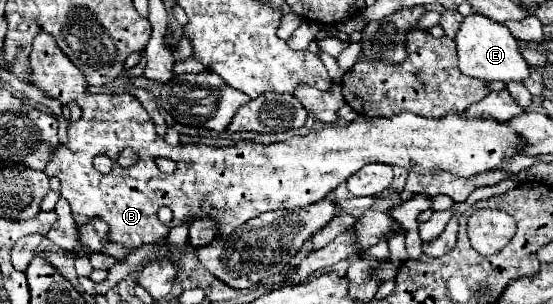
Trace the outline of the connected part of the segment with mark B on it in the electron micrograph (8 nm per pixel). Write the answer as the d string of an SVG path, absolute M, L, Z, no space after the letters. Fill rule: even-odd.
M41 31L35 37L33 51L31 51L31 69L33 69L33 83L45 89L51 97L59 99L63 105L69 101L79 103L83 109L81 119L75 125L69 125L69 139L67 145L59 145L47 167L57 167L57 175L61 179L61 195L69 201L73 219L77 227L84 225L93 217L103 217L109 225L109 241L119 243L123 247L139 247L143 243L159 243L165 239L167 227L157 223L157 209L161 205L171 207L173 223L177 225L191 225L203 215L209 215L217 223L217 235L225 237L241 223L275 209L301 209L311 203L321 201L327 193L331 193L343 181L347 181L357 169L367 163L389 163L399 165L405 169L413 169L419 173L431 173L435 169L449 171L457 177L473 177L487 169L499 169L503 157L511 157L517 153L519 137L513 129L491 121L491 119L475 119L467 121L461 115L447 115L441 119L423 119L413 113L399 113L393 119L379 117L357 117L349 127L325 127L313 129L307 135L297 135L283 143L253 143L253 141L237 141L229 147L213 147L213 145L199 145L199 143L181 143L177 147L165 143L161 135L157 135L155 125L143 105L129 93L121 95L89 95L87 83L83 73L67 59L67 55L55 43L51 33ZM123 149L133 149L137 153L135 165L123 169L117 159ZM95 155L107 155L113 161L113 171L103 175L93 167ZM157 157L167 157L177 163L177 171L171 175L161 173L155 167Z

